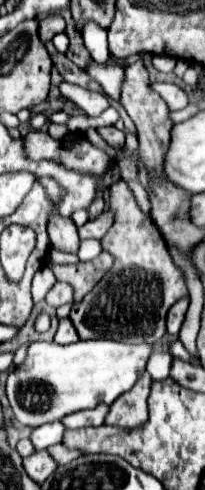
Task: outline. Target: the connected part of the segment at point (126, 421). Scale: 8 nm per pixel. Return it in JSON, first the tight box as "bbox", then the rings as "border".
{"bbox":[104,373,152,429],"border":[[[144,373],[144,377],[140,377],[140,381],[136,383],[136,389],[130,389],[128,393],[124,393],[124,397],[120,397],[120,401],[116,401],[116,405],[110,405],[104,423],[128,429],[142,425],[148,419],[146,399],[150,395],[150,385],[152,379],[148,373]]]}

